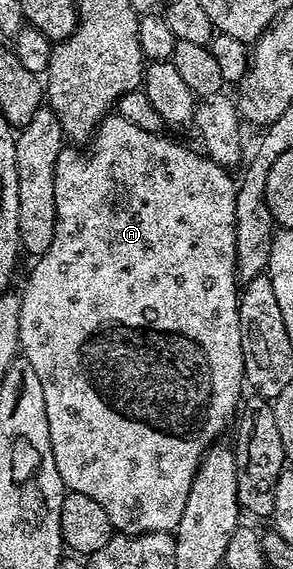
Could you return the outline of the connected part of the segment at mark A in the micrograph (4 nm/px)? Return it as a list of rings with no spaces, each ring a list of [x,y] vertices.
[[[110,114],[101,121],[97,127],[91,143],[88,145],[89,152],[81,152],[80,147],[66,146],[59,154],[59,162],[55,162],[55,238],[51,238],[51,246],[39,257],[36,257],[33,269],[29,272],[29,277],[25,280],[25,288],[20,289],[21,305],[19,306],[19,342],[20,351],[24,359],[35,366],[35,374],[39,374],[39,382],[43,382],[43,402],[47,410],[47,430],[51,430],[51,450],[55,454],[55,470],[59,470],[59,478],[63,478],[66,489],[70,492],[85,494],[88,498],[93,498],[99,502],[100,506],[107,512],[107,516],[113,523],[114,529],[118,533],[127,536],[138,536],[144,532],[168,532],[172,533],[179,526],[179,518],[183,518],[183,506],[187,506],[187,494],[191,494],[191,482],[195,478],[197,468],[201,465],[201,460],[215,442],[221,436],[221,431],[225,427],[234,423],[239,412],[239,405],[242,403],[241,384],[246,383],[245,363],[243,362],[243,346],[241,345],[241,335],[239,334],[239,310],[237,302],[239,299],[239,281],[237,278],[237,255],[235,254],[235,198],[237,197],[238,181],[233,180],[230,169],[217,164],[204,151],[188,148],[185,144],[176,144],[173,140],[168,140],[167,135],[160,132],[148,133],[135,123],[127,121],[118,114]]]

